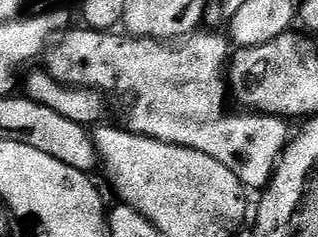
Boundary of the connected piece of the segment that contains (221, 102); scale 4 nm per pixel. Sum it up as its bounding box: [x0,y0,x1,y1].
[45,28,289,190]

